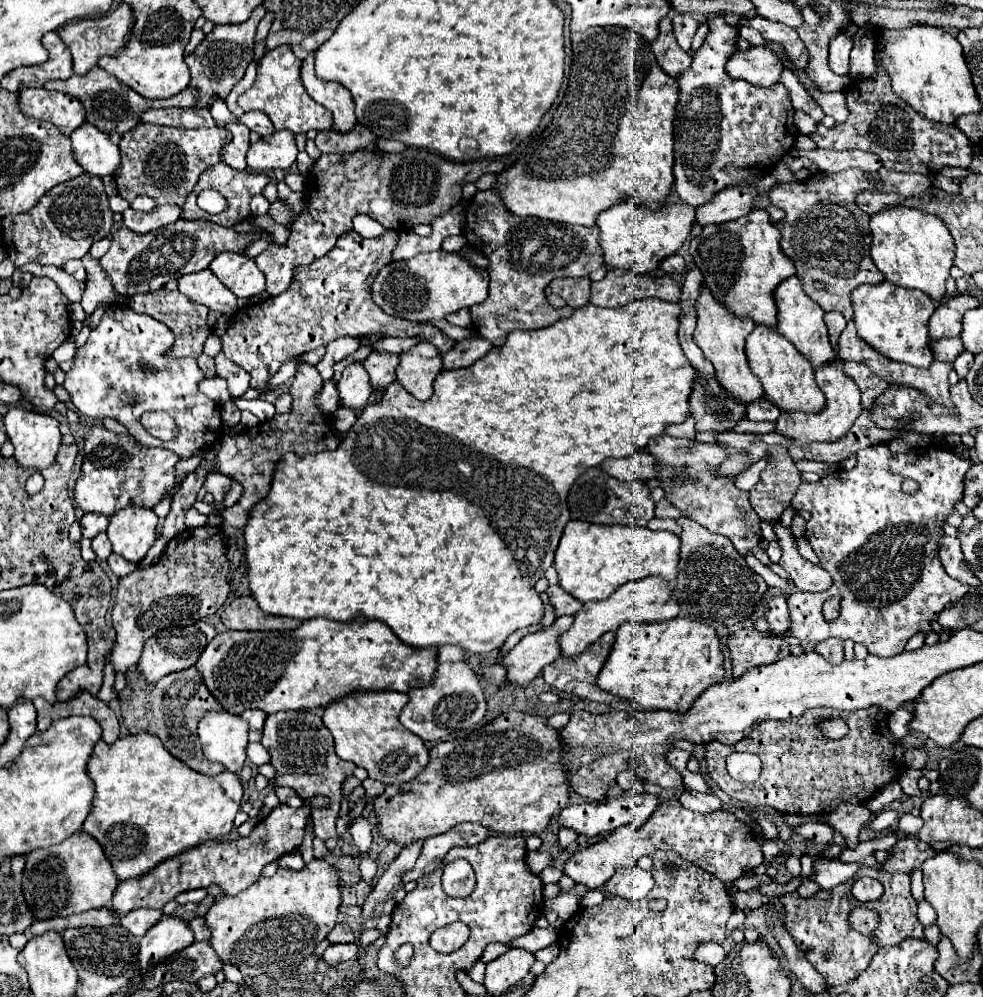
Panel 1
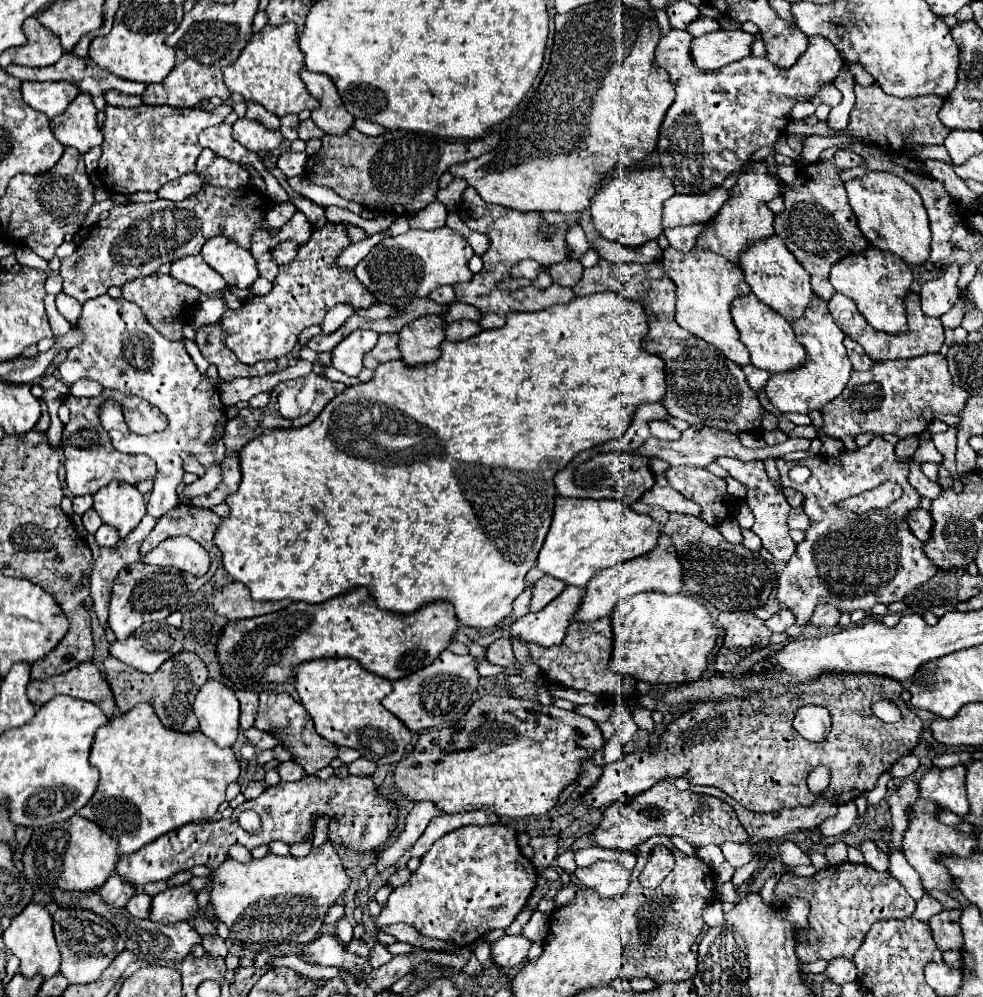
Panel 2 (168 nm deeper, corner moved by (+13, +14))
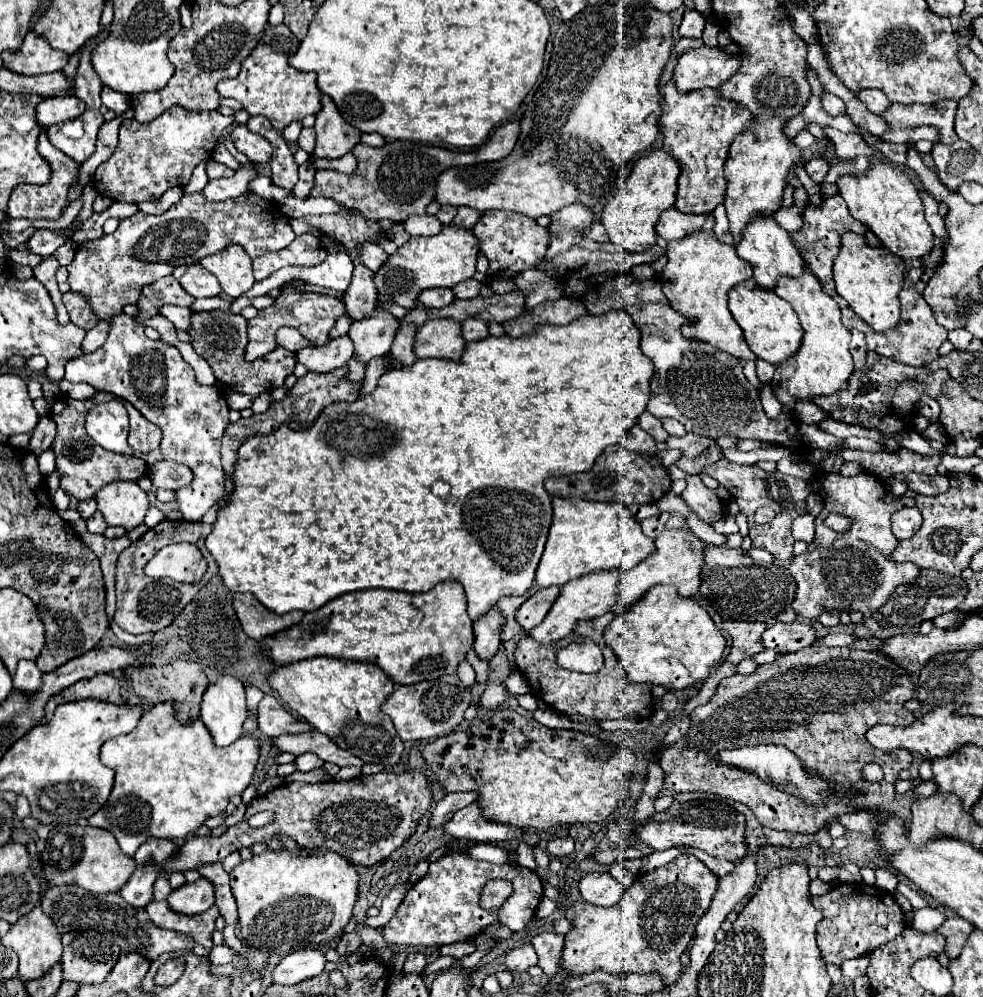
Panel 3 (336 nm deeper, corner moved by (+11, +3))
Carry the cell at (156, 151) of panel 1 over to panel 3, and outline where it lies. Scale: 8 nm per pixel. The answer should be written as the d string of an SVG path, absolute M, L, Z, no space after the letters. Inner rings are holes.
M171 107L149 123L125 119L119 129L119 145L115 153L97 167L93 185L99 195L113 201L141 203L149 197L161 197L171 187L187 185L193 169L211 157L217 139L225 127L233 123L233 117L225 117L219 111L185 111L183 107Z

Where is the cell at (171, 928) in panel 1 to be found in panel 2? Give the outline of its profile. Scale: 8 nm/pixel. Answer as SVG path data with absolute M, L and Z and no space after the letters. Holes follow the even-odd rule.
M189 884L179 888L167 888L165 892L159 892L157 896L153 896L151 912L147 920L161 922L161 924L187 922L195 918L197 908L199 906L195 900L195 892L191 890Z

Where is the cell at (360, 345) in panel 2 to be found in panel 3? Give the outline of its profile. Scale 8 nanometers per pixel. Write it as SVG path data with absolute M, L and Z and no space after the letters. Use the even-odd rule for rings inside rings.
M375 307L373 315L355 321L349 329L349 337L355 343L355 357L367 363L373 357L385 355L393 343L397 325L397 317L383 307Z

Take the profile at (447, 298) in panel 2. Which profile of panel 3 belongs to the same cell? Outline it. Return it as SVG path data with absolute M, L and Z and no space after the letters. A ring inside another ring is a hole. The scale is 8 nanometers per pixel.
M435 287L435 289L429 289L429 291L423 291L419 295L419 301L425 303L427 307L447 307L449 303L453 303L453 291L451 289L445 289L445 287Z

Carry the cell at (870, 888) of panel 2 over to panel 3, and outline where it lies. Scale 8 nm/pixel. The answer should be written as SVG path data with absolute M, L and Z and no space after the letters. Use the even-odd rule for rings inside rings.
M865 883L835 885L827 895L813 897L813 905L823 913L823 921L817 925L817 943L825 963L841 965L845 959L861 957L905 929L905 915L893 895Z

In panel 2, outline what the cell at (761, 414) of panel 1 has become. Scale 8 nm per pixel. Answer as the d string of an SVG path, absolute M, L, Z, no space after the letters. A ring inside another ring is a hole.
M753 364L745 366L743 372L745 372L745 376L747 376L747 384L749 384L749 388L753 388L755 392L761 392L761 390L765 388L769 376L771 376L771 374L767 374L767 370L759 370L759 368L755 368Z

